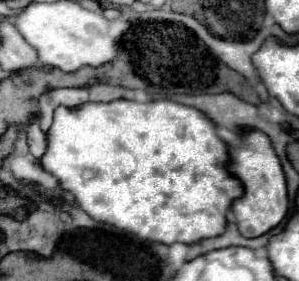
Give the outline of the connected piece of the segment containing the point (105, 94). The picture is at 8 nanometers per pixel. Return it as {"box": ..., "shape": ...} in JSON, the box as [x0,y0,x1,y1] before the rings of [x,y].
{"box":[89,83,133,101],"shape":[[[95,83],[89,89],[89,99],[91,101],[113,101],[113,99],[133,99],[133,91],[125,87],[115,87],[115,85],[105,85],[105,83]]]}

